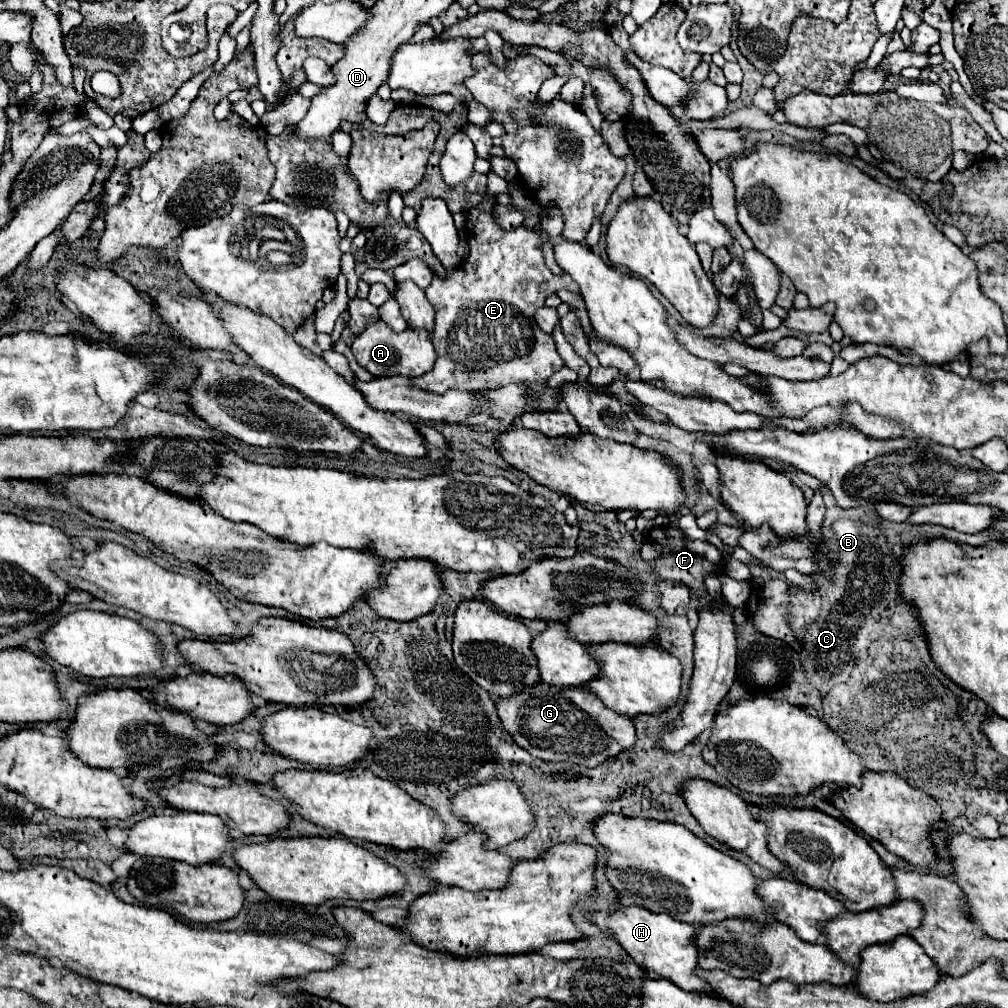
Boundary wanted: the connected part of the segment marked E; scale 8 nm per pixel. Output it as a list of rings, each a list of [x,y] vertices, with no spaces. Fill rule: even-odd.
[[[487,194],[479,206],[467,212],[467,242],[473,252],[455,270],[447,272],[449,276],[445,280],[433,276],[433,282],[425,290],[437,312],[437,330],[433,332],[437,360],[431,372],[413,378],[417,388],[429,388],[429,392],[441,394],[451,388],[501,388],[521,380],[545,384],[547,378],[563,366],[553,338],[537,328],[533,312],[557,290],[569,290],[581,296],[579,284],[569,274],[563,272],[561,276],[555,276],[545,266],[541,246],[541,236],[545,236],[545,232],[541,228],[531,230],[521,226],[505,232],[493,218],[495,206],[497,196]],[[467,330],[469,338],[465,336],[465,340],[459,340],[457,334],[467,334]]]

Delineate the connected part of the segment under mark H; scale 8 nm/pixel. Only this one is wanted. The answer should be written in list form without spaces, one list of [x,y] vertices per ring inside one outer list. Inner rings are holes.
[[[623,906],[615,914],[591,914],[589,916],[601,930],[609,930],[615,934],[617,942],[633,956],[637,964],[641,964],[647,972],[655,972],[677,984],[687,992],[705,992],[713,994],[713,988],[707,980],[695,974],[699,968],[699,950],[697,950],[697,930],[691,924],[679,922],[667,914],[655,914],[639,906]]]

